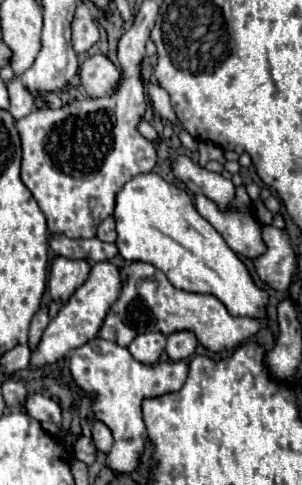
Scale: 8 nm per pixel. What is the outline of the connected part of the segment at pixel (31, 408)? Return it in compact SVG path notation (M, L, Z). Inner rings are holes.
M30 393L24 401L24 411L38 421L60 423L60 405L42 393Z

